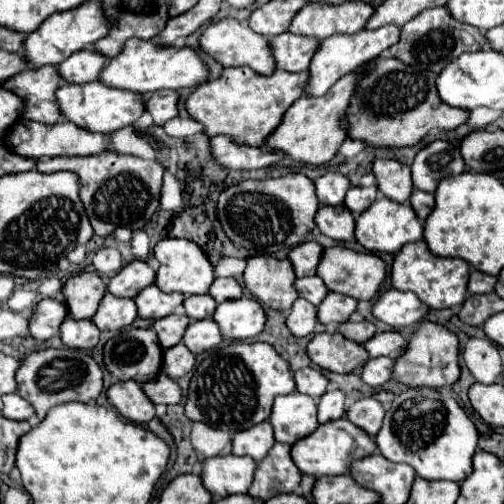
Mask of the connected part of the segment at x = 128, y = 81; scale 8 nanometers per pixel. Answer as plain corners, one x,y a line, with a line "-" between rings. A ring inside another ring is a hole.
128,39
122,53
116,55
108,65
104,67
100,81
108,87
118,89
130,89
136,93
150,93
158,89
184,89
184,87
198,87
204,81
208,81
208,65
200,59
198,51
192,47
172,47
172,45
160,45
152,39

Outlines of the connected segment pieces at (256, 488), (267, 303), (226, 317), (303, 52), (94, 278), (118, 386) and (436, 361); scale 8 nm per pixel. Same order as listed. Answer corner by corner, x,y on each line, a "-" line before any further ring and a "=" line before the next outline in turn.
274,443
268,455
258,461
248,495
266,501
280,493
292,493
300,485
300,477
302,473
290,459
290,445
=
248,257
244,269
244,283
248,291
268,309
288,311
298,297
292,283
296,279
288,259
278,261
274,257
=
240,297
228,303
220,303
214,313
214,321
220,327
224,339
244,341
256,337
266,323
262,305
250,297
=
290,31
272,37
270,43
278,69
286,69
294,73
306,71
308,63
312,61
312,55
320,47
320,39
308,35
294,35
=
88,271
72,275
62,287
68,313
76,320
90,319
96,313
104,293
106,293
104,281
98,277
98,273
88,273
=
136,381
114,383
106,393
108,393
108,401
128,421
132,421
132,423
148,423
150,419
154,419
154,405
144,395
142,385
138,385
=
422,321
416,333
410,337
404,355
400,355
392,369
392,379
404,383
406,387
450,387
458,381
460,367
458,367
458,337
448,331
446,327

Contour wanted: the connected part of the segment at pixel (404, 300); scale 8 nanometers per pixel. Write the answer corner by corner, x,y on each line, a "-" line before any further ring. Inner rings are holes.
388,289
380,293
378,299
374,301
372,315
394,329
402,329
402,327
420,323
426,311
428,307
420,303
420,299
416,299
412,293

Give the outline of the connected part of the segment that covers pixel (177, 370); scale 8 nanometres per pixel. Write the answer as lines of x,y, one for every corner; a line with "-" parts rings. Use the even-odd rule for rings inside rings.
178,343
162,353
162,371
174,381
186,375
192,369
192,365
194,355
188,351
188,347
184,347
184,343

